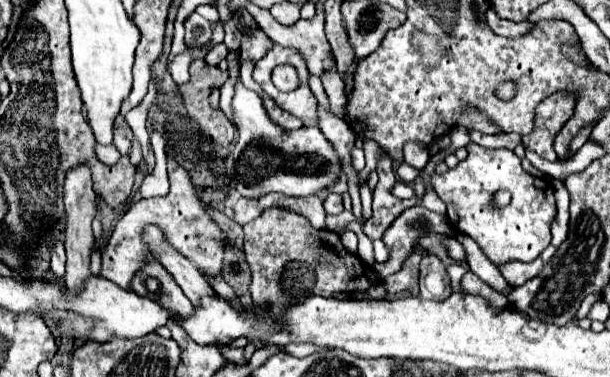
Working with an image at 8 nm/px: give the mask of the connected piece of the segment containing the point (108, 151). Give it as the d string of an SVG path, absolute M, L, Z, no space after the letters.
M97 144L97 146L95 146L95 156L97 156L97 160L103 162L103 164L115 164L115 162L121 158L121 154L117 152L117 148L115 148L113 144L109 144L109 146Z

